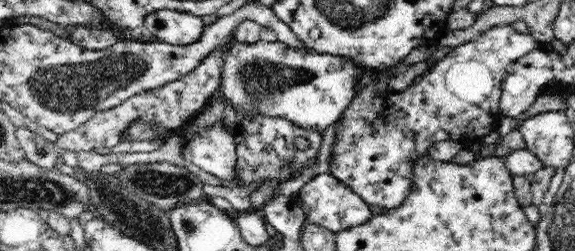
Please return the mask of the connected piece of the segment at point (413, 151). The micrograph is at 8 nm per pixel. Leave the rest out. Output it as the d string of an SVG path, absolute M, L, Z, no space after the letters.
M508 24L495 25L468 43L456 46L400 92L379 88L378 76L366 74L361 79L361 90L358 90L339 119L332 150L334 157L328 172L350 187L368 205L398 207L406 195L410 195L410 189L415 184L414 163L429 156L428 147L448 140L465 144L480 141L496 129L503 116L499 111L499 101L507 67L534 51L539 44L533 34L520 34Z

